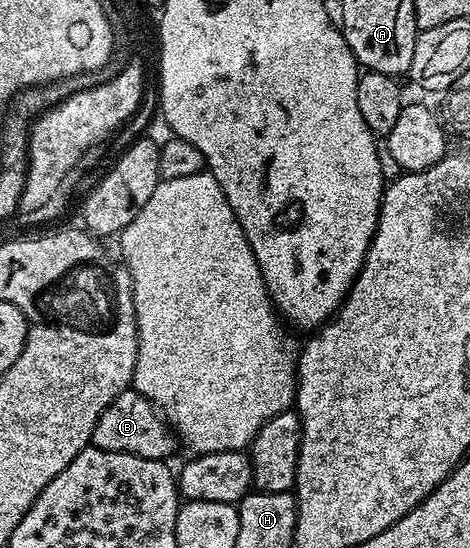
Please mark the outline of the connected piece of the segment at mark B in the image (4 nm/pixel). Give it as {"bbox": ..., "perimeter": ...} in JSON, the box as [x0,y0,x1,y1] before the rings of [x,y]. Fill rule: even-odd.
{"bbox":[91,389,178,461],"perimeter":[[[129,389],[118,393],[118,397],[104,410],[102,417],[98,417],[91,446],[110,453],[134,453],[138,457],[168,461],[178,448],[178,439],[158,408],[135,389]]]}

